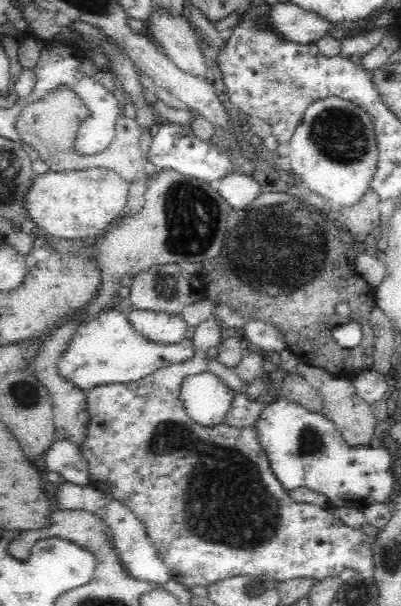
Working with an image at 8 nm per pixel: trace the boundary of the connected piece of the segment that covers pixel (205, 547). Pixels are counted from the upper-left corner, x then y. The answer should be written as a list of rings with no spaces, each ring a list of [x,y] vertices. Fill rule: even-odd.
[[[211,317],[209,320],[198,324],[195,327],[192,338],[195,354],[181,364],[172,364],[165,368],[160,368],[153,374],[132,383],[108,384],[89,388],[89,392],[85,393],[89,420],[87,420],[87,426],[85,426],[87,427],[87,430],[85,430],[85,441],[82,443],[80,450],[88,464],[90,484],[101,492],[110,494],[115,500],[121,501],[121,504],[124,504],[131,512],[137,515],[137,518],[144,524],[147,536],[153,541],[154,546],[157,547],[158,554],[167,565],[170,578],[188,589],[196,586],[208,587],[210,584],[232,576],[251,575],[274,579],[277,582],[299,578],[299,576],[312,576],[319,581],[329,578],[329,576],[338,576],[345,568],[353,568],[357,573],[372,571],[374,568],[373,539],[361,529],[357,530],[343,525],[337,517],[329,515],[329,511],[325,508],[314,504],[307,505],[293,501],[279,482],[279,479],[274,475],[267,453],[258,439],[254,424],[238,429],[237,427],[230,427],[224,422],[222,425],[209,428],[202,427],[189,418],[179,398],[181,382],[187,375],[207,371],[207,350],[213,348],[213,346],[218,347],[220,345],[222,341],[221,326],[216,317]]]

